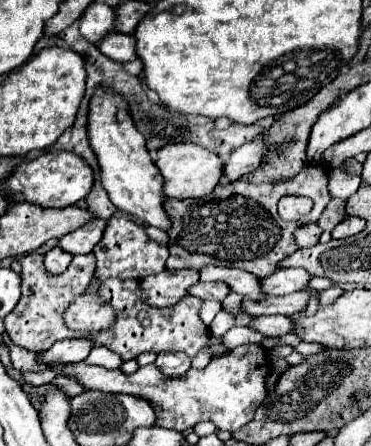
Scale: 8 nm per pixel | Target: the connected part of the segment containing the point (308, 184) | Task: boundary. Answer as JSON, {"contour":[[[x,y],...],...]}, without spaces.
{"contour":[[[306,165],[292,181],[286,183],[218,183],[214,191],[206,197],[198,199],[166,199],[164,209],[170,217],[168,229],[168,249],[170,257],[166,269],[202,269],[204,265],[222,265],[222,267],[238,267],[254,273],[264,279],[278,269],[278,263],[292,255],[298,249],[294,241],[294,231],[300,227],[300,221],[282,221],[276,205],[284,195],[310,195],[314,207],[310,211],[308,221],[318,221],[326,203],[330,201],[330,193],[326,189],[328,175],[322,165]]]}

